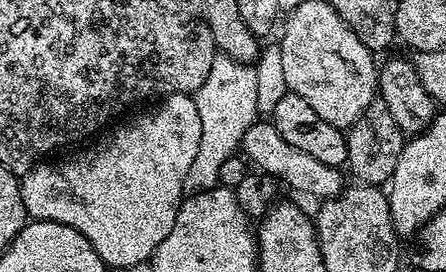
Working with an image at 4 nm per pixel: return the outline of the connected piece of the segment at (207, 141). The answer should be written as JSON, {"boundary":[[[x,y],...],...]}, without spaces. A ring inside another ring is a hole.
{"boundary":[[[215,56],[212,71],[208,71],[208,79],[200,83],[200,87],[192,94],[196,103],[196,111],[200,115],[200,151],[196,151],[192,163],[188,167],[188,175],[184,175],[183,198],[195,197],[204,191],[219,188],[220,166],[229,157],[239,152],[248,127],[257,121],[260,110],[257,105],[256,68],[245,61],[234,61],[230,57]]]}

